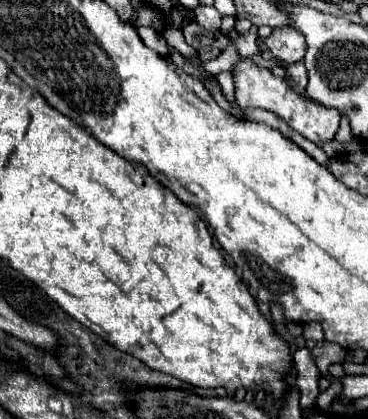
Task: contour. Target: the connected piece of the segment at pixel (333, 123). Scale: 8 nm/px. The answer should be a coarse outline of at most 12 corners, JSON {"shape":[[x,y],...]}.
{"shape":[[252,59],[232,71],[236,103],[274,111],[294,131],[324,145],[338,109],[294,93]]}

